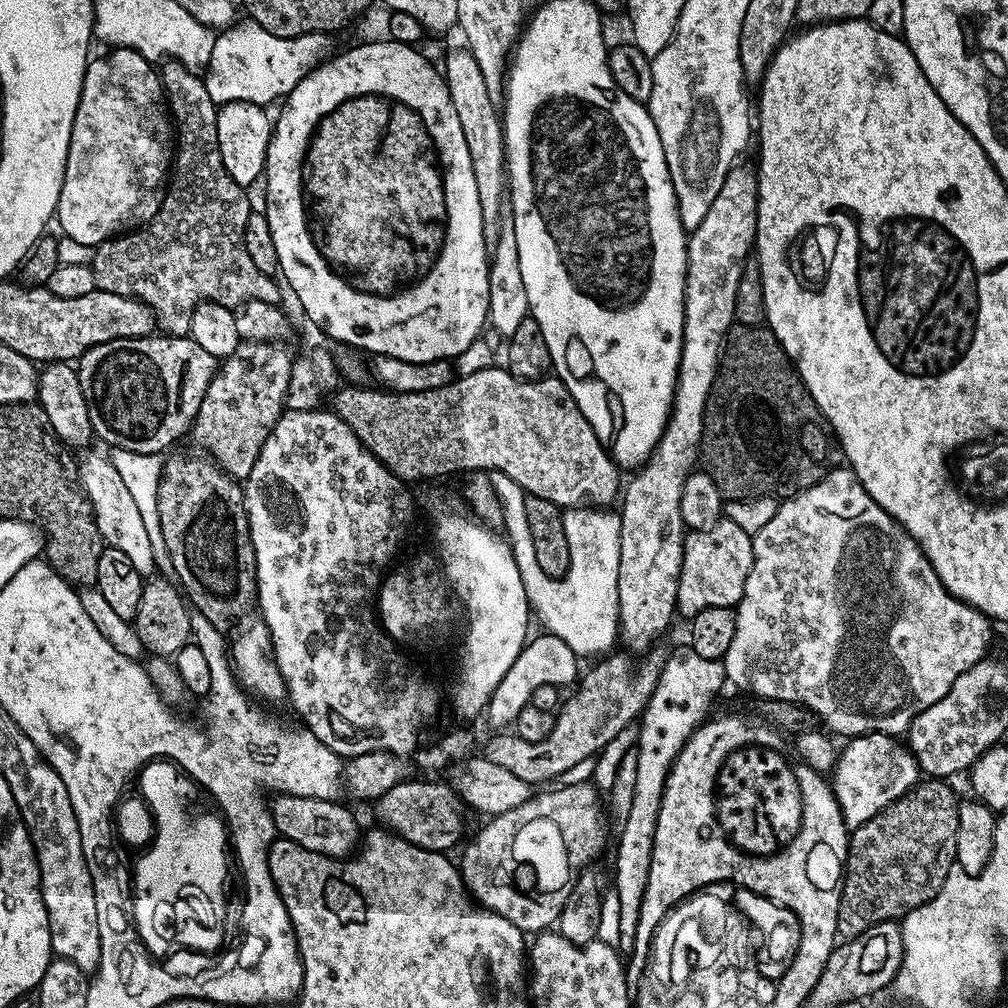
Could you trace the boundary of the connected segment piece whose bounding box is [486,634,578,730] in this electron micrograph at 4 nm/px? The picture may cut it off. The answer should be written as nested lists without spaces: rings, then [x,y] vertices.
[[[533,635],[525,643],[524,648],[514,662],[514,666],[510,670],[506,670],[506,678],[502,678],[502,682],[498,682],[494,694],[488,699],[486,717],[488,716],[489,722],[493,724],[493,729],[504,730],[509,726],[515,725],[518,711],[516,692],[531,694],[534,690],[538,690],[538,686],[546,686],[547,684],[557,686],[570,684],[572,686],[577,683],[578,671],[576,672],[576,663],[578,663],[578,657],[575,647],[562,642],[562,638],[557,636],[539,635]]]

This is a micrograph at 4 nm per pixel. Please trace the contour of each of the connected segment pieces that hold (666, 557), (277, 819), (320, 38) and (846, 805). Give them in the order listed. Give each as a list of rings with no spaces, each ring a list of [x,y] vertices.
[[[733,166],[728,172],[726,182],[722,184],[722,190],[718,190],[718,198],[714,198],[714,203],[711,204],[710,210],[706,210],[706,218],[702,218],[702,222],[697,228],[691,229],[688,236],[688,273],[686,274],[686,290],[684,291],[684,349],[680,355],[680,374],[676,377],[676,399],[672,401],[672,414],[668,418],[668,424],[664,427],[664,434],[657,442],[656,449],[652,455],[640,465],[636,476],[632,481],[627,481],[626,487],[622,492],[622,503],[618,508],[620,517],[620,561],[618,562],[618,602],[620,603],[620,634],[618,637],[619,643],[629,653],[644,654],[657,643],[661,638],[660,635],[668,628],[668,623],[672,620],[672,615],[677,615],[678,609],[676,606],[676,595],[678,594],[678,586],[680,585],[680,571],[684,565],[684,538],[686,529],[684,527],[684,519],[682,518],[682,510],[680,509],[680,499],[682,498],[682,488],[686,486],[686,480],[697,467],[698,457],[700,455],[700,439],[702,438],[702,430],[704,429],[704,407],[706,406],[706,398],[710,394],[713,382],[716,381],[716,369],[720,366],[720,358],[722,349],[726,343],[726,337],[734,327],[736,318],[736,299],[738,298],[738,282],[744,273],[744,265],[749,263],[750,257],[754,252],[756,243],[756,211],[758,210],[758,182],[756,181],[756,173],[751,167],[740,168],[741,166]]]
[[[280,794],[270,804],[270,823],[277,833],[290,842],[298,842],[306,850],[323,856],[348,858],[357,851],[362,840],[362,828],[356,825],[352,812],[335,799],[323,796],[290,796]]]
[[[237,23],[216,37],[214,54],[210,54],[203,77],[206,90],[217,106],[230,102],[269,106],[276,99],[287,98],[304,76],[320,66],[327,57],[324,55],[328,52],[328,40],[329,37],[322,32],[302,34],[298,38],[278,38],[257,24]]]
[[[871,732],[865,736],[854,736],[847,741],[848,744],[841,750],[840,756],[835,757],[834,773],[836,777],[831,777],[830,783],[832,791],[836,793],[836,801],[840,804],[840,809],[844,815],[844,823],[849,829],[862,826],[870,822],[886,806],[893,804],[898,798],[902,798],[917,784],[921,783],[922,771],[920,764],[917,762],[915,755],[912,753],[907,743],[901,742],[895,736],[888,736],[885,732]]]

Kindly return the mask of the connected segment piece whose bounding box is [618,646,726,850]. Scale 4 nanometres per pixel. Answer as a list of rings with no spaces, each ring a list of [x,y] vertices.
[[[690,646],[671,649],[656,689],[638,720],[640,741],[635,747],[638,754],[638,770],[630,816],[618,835],[622,847],[651,849],[652,835],[658,826],[658,810],[668,781],[668,772],[682,746],[691,738],[697,727],[704,723],[709,715],[708,707],[711,706],[712,699],[719,694],[723,684],[726,684],[723,660],[702,658],[702,654],[698,654]]]

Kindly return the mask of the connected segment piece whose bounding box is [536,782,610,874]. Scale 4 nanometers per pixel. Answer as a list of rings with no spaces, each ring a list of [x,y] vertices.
[[[566,784],[556,786],[556,789],[544,790],[544,800],[536,798],[536,804],[544,804],[543,821],[549,821],[548,816],[552,816],[552,822],[558,826],[563,835],[563,841],[568,840],[566,850],[569,852],[566,862],[573,870],[579,874],[585,871],[591,860],[596,860],[600,856],[600,851],[608,844],[610,839],[609,821],[606,819],[606,808],[600,805],[601,793],[595,784]]]

